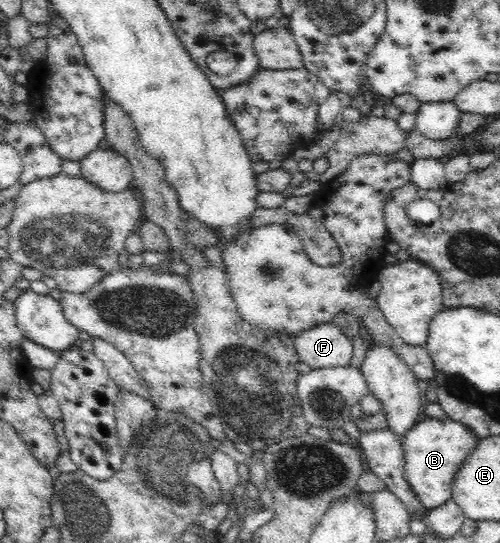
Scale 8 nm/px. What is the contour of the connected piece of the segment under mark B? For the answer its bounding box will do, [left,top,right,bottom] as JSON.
[401,417,480,511]

